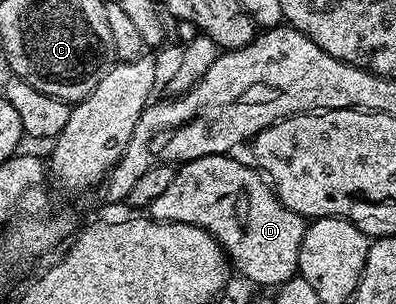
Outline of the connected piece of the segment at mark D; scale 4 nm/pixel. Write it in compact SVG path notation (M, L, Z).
M217 153L181 162L172 183L156 195L148 213L156 221L188 223L208 231L222 245L237 276L247 277L254 285L277 287L298 273L300 243L308 221L280 203L278 194L253 164L245 165L236 158Z

